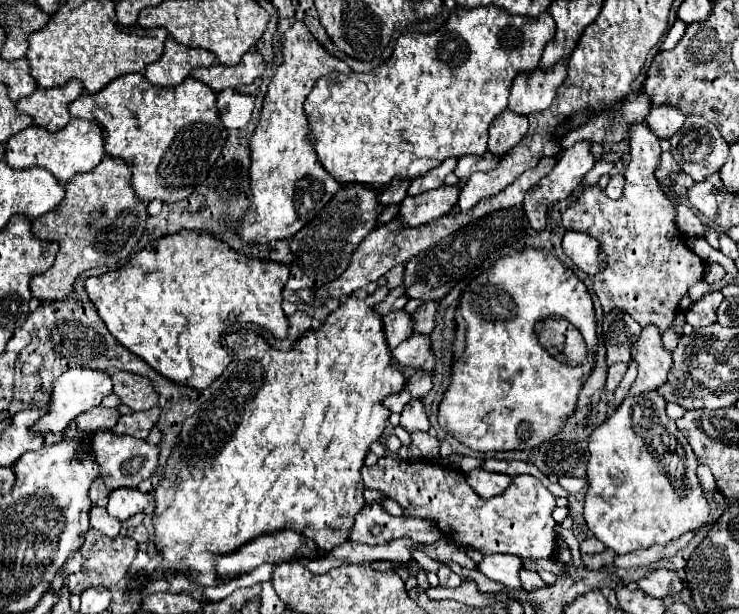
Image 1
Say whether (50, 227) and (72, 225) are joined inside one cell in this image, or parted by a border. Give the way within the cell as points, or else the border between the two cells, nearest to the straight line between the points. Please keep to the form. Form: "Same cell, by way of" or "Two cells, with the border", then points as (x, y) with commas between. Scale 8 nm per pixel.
Same cell, by way of (61, 229)

